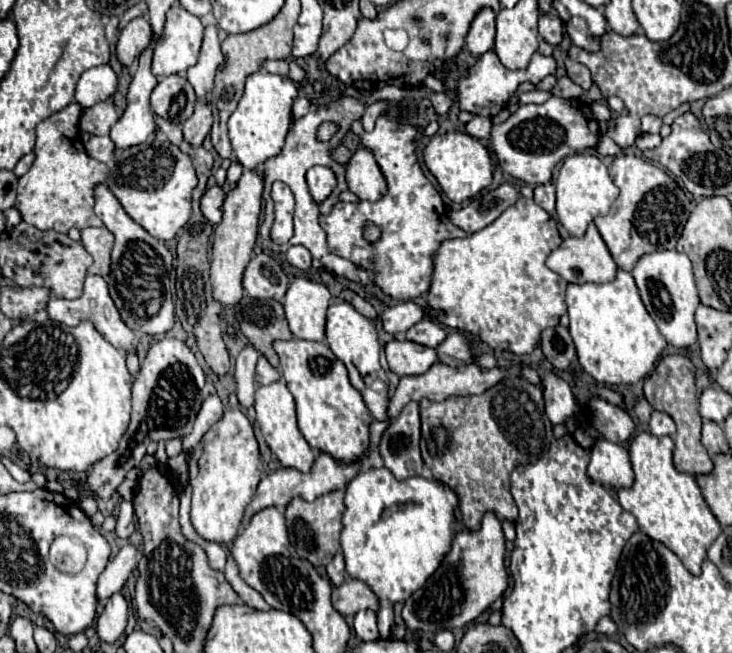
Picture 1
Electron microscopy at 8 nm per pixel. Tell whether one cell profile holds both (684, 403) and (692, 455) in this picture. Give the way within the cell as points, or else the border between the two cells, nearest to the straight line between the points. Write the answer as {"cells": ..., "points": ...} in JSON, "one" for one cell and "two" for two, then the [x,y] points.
{"cells":"one","points":[[693,429]]}

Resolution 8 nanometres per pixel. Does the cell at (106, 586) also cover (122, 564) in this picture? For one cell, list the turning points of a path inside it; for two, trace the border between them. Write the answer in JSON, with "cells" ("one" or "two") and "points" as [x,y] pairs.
{"cells":"one","points":[[114,575]]}

